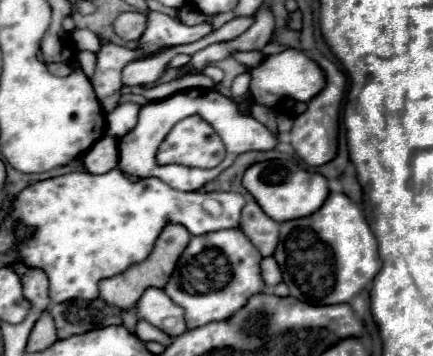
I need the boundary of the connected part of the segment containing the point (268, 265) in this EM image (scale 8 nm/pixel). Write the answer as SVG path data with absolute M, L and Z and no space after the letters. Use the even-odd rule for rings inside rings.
M264 258L260 266L262 266L262 280L266 282L268 288L274 288L280 282L280 270L276 268L276 260Z

